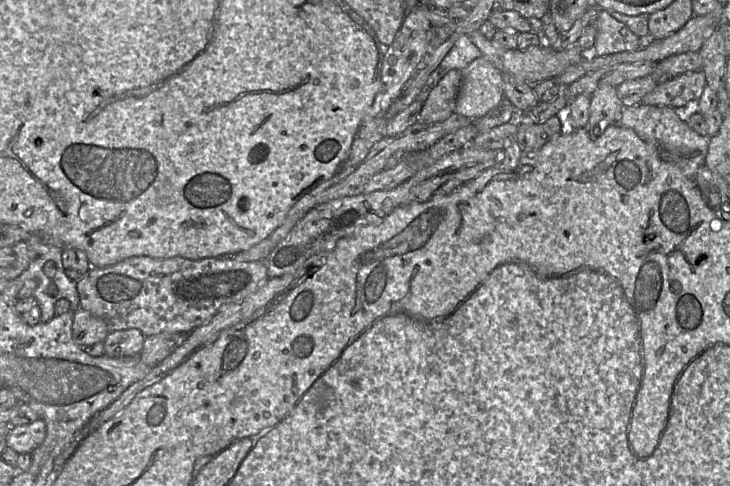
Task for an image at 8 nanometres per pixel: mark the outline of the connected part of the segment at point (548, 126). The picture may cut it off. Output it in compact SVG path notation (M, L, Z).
M558 115L542 124L520 122L514 141L518 143L522 153L538 151L550 140L561 135L561 127Z

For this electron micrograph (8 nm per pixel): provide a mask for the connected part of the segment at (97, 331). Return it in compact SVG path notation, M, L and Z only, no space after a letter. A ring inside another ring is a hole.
M78 309L73 318L72 335L76 344L86 347L103 342L109 334L106 323L84 309Z

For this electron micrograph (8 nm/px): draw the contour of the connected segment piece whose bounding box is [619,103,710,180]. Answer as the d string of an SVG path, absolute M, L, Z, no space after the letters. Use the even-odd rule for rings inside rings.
M638 105L625 107L619 125L632 129L642 140L656 148L660 158L678 167L685 176L695 180L697 170L705 165L710 137L696 133L685 120L686 108Z

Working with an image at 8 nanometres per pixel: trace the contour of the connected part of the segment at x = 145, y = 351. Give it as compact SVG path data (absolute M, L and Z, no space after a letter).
M163 332L146 337L139 353L141 361L147 366L156 366L183 343L186 335L177 332Z

